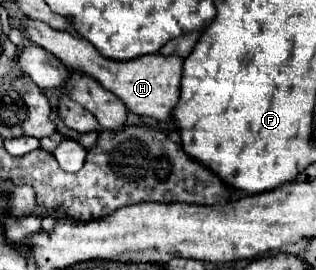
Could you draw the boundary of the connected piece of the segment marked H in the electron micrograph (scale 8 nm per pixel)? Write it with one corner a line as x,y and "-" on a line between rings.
20,21
24,27
24,33
30,41
50,51
54,57
58,57
70,71
80,71
86,75
92,75
100,85
104,85
108,91
112,91
116,97
120,97
126,107
136,115
148,115
162,123
170,123
172,111
180,99
180,81
182,81
182,61
174,55
162,57
162,55
142,55
130,61
114,61
98,53
98,49
88,43
82,37
76,37
68,31
56,31
40,21

